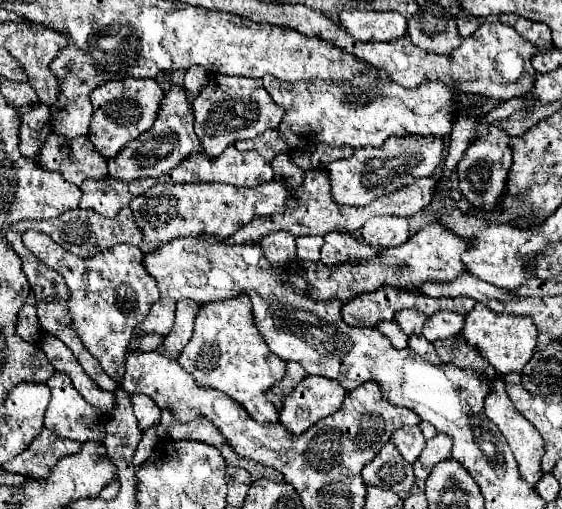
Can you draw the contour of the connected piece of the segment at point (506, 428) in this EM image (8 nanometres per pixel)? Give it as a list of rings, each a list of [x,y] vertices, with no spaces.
[[[497,379],[495,381],[495,389],[487,395],[487,399],[484,402],[485,415],[497,425],[497,429],[503,433],[503,437],[509,441],[509,447],[517,459],[517,465],[519,465],[519,473],[521,473],[521,479],[527,481],[529,485],[535,485],[539,481],[539,477],[543,475],[541,473],[541,455],[543,455],[543,439],[539,435],[539,431],[519,413],[513,409],[513,403],[509,401],[507,393],[505,393],[505,383],[503,379]]]

